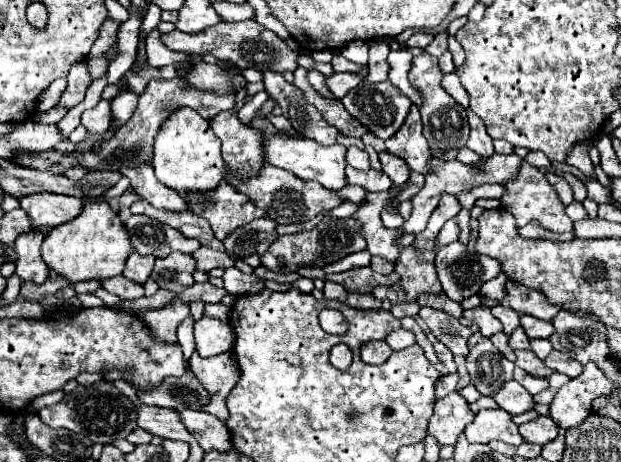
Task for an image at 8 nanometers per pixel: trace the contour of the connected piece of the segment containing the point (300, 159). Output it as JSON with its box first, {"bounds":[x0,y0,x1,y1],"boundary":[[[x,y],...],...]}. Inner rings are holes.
{"bounds":[251,101,347,191],"boundary":[[[267,101],[263,105],[263,109],[261,109],[261,117],[253,119],[253,123],[251,123],[251,127],[261,129],[265,133],[265,139],[267,139],[265,145],[263,145],[263,149],[265,149],[265,161],[271,163],[271,165],[275,165],[275,167],[281,167],[281,169],[287,169],[287,171],[295,173],[303,181],[319,181],[323,187],[333,189],[333,191],[345,187],[345,183],[347,183],[345,181],[347,179],[345,177],[345,165],[347,165],[347,161],[345,161],[345,147],[339,145],[339,143],[323,147],[323,145],[319,145],[319,143],[315,143],[311,139],[293,141],[293,139],[277,135],[275,127],[267,121],[267,116],[272,113],[274,105],[273,101]]]}

